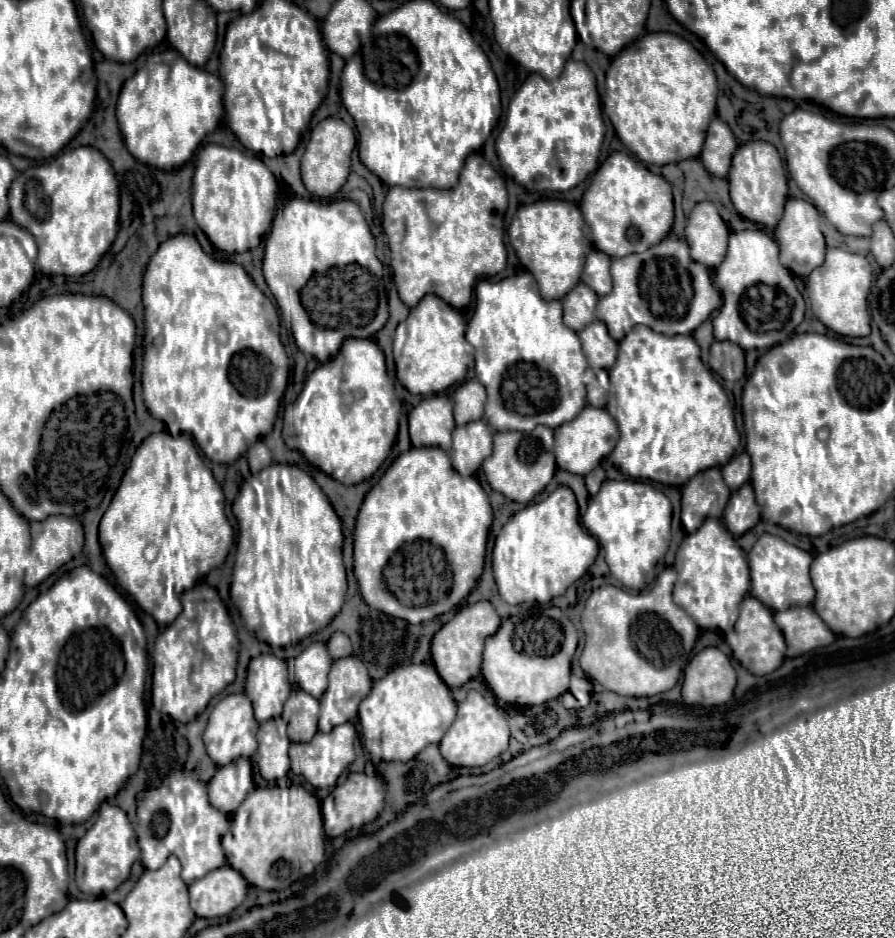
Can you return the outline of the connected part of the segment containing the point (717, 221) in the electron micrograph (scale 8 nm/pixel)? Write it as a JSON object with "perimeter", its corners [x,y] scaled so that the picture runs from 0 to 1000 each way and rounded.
{"perimeter":[[[794,214],[779,216],[765,242],[765,255],[774,278],[799,287],[812,270],[812,253],[815,244],[803,231],[799,219]]]}

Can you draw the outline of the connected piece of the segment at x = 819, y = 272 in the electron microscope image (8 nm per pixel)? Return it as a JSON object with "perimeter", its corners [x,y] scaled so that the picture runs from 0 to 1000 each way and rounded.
{"perimeter":[[[924,265],[922,280],[913,285],[899,300],[908,336],[928,353],[944,359],[966,359],[973,355],[973,338],[969,332],[969,312],[973,308],[975,289],[964,272],[944,265]]]}

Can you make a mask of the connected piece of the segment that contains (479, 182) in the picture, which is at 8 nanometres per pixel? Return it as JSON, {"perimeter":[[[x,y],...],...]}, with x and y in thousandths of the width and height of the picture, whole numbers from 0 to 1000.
{"perimeter":[[[535,163],[522,167],[513,197],[504,204],[437,199],[428,216],[428,244],[437,265],[437,287],[455,327],[484,312],[520,333],[535,295],[555,293],[566,283],[562,259],[568,206],[562,189]]]}

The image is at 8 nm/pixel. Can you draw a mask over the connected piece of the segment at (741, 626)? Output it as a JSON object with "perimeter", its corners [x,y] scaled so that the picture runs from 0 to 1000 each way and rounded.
{"perimeter":[[[835,634],[832,641],[828,643],[828,654],[826,660],[819,668],[819,679],[812,679],[815,690],[819,692],[819,700],[841,720],[857,720],[864,717],[877,703],[877,683],[873,679],[873,673],[868,671],[864,662],[864,651],[850,645],[844,636]]]}

